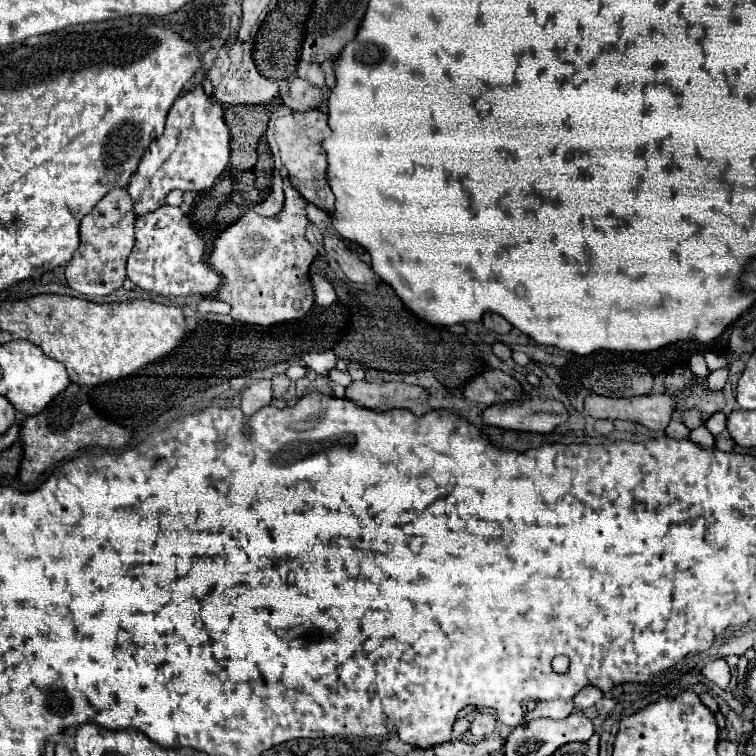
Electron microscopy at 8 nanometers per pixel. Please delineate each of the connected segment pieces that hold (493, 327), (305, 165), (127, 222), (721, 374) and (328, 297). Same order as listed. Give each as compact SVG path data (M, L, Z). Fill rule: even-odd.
M487 313L487 315L483 317L483 325L485 325L489 331L495 331L495 333L499 333L499 335L509 333L509 331L513 329L501 315L495 315L495 313Z
M315 109L305 111L305 113L291 111L289 115L279 117L275 121L275 141L279 145L281 161L289 171L291 185L307 201L321 207L323 211L333 211L333 201L335 201L333 193L327 185L327 175L325 175L327 159L325 159L325 153L323 153L323 147L321 147L321 141L327 139L329 135L331 135L331 131L329 131L329 125L327 125L327 115L323 111L315 111Z
M127 187L109 191L97 205L95 211L81 219L79 247L65 267L65 277L71 289L89 297L103 297L123 287L125 263L135 243L135 213Z
M719 369L719 371L713 371L713 373L705 379L705 383L695 381L695 385L701 387L701 389L705 389L705 391L723 391L723 387L725 387L725 383L727 383L727 375L729 375L727 369Z
M321 271L311 273L311 283L313 283L313 291L315 291L315 301L321 307L327 307L335 301L335 289Z

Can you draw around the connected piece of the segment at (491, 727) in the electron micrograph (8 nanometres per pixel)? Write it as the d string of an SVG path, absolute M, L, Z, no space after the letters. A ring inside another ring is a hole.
M477 713L475 719L471 721L471 733L475 739L483 739L487 737L489 733L495 731L495 725L497 725L497 719L489 713Z

